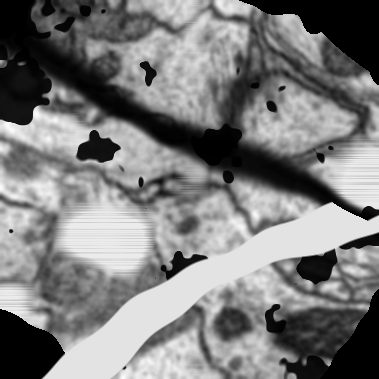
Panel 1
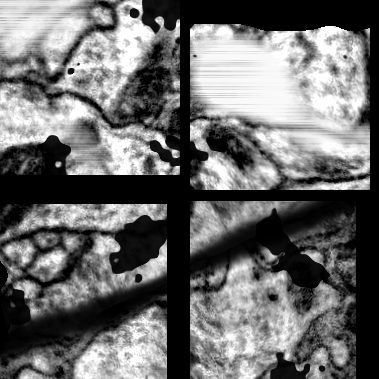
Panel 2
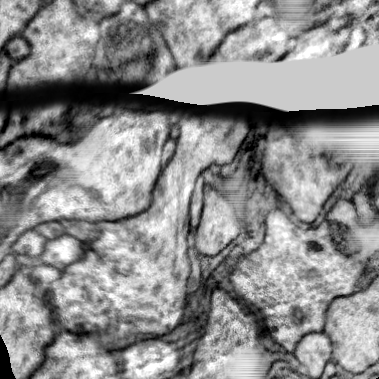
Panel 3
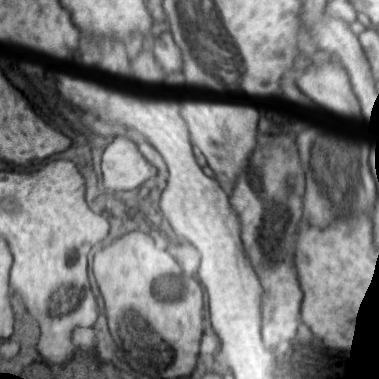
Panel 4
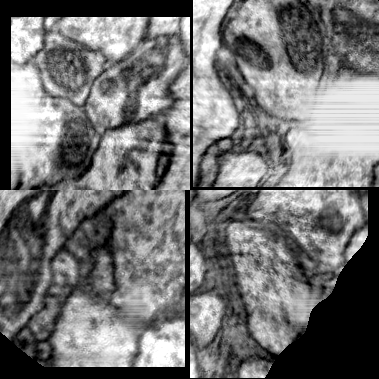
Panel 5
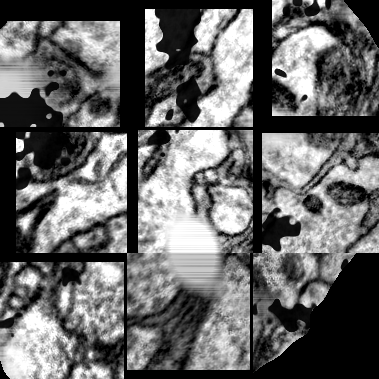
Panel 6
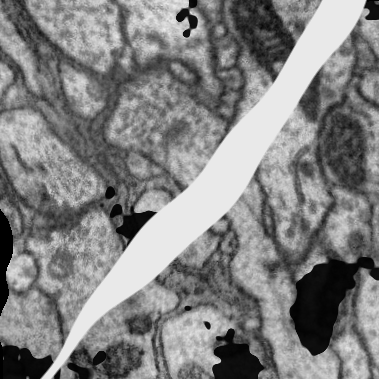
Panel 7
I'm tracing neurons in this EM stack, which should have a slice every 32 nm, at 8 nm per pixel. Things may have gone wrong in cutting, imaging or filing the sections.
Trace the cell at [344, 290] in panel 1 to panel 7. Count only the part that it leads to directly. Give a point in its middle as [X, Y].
[227, 49]

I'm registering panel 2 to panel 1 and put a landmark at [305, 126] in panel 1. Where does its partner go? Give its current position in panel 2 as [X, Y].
[117, 357]

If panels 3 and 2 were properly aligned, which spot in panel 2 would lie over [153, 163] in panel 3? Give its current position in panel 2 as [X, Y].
[158, 211]

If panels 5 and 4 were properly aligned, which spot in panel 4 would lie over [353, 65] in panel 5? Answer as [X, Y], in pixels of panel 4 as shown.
[86, 364]

